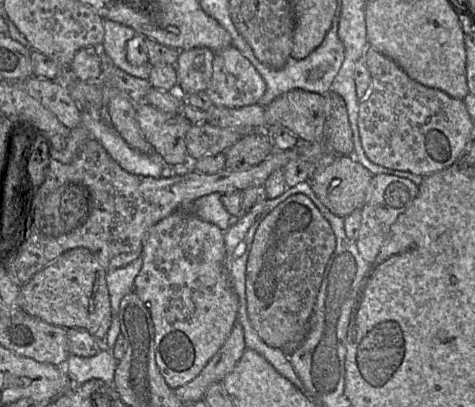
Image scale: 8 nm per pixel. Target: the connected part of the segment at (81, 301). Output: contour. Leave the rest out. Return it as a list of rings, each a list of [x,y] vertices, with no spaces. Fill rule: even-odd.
[[[77,247],[64,252],[37,272],[25,285],[21,286],[18,306],[26,313],[65,329],[83,328],[103,341],[112,322],[110,295],[106,283],[108,271],[97,255],[85,247]]]

